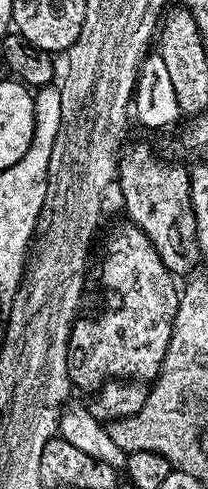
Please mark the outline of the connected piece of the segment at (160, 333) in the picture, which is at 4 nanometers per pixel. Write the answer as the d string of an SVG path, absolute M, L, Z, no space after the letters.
M115 225L99 261L103 310L96 317L80 316L71 327L67 370L76 390L98 391L112 379L154 382L169 343L175 336L180 290L153 243L136 225Z

